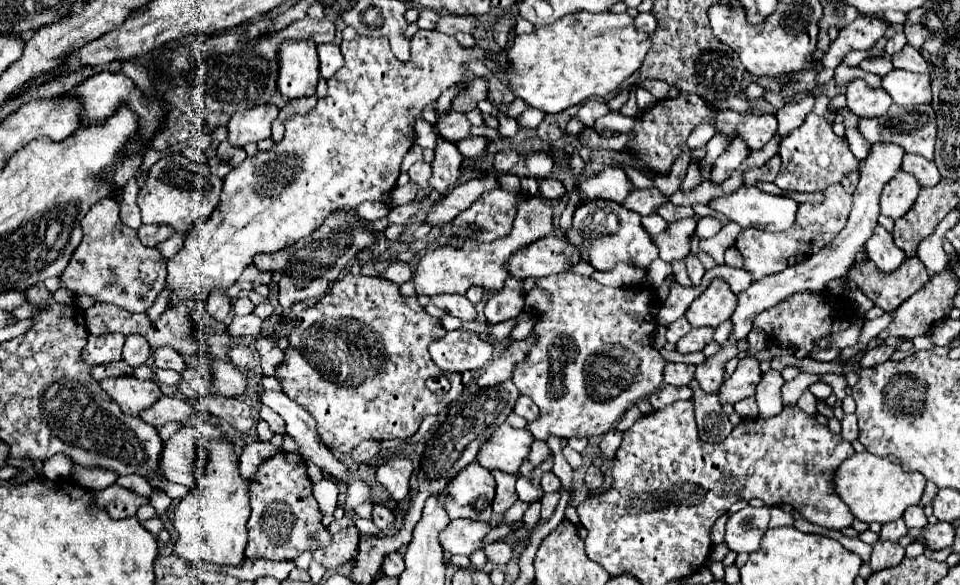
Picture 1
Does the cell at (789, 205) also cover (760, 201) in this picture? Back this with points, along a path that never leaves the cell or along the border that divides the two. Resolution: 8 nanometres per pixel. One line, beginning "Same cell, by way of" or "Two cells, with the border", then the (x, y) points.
Same cell, by way of (775, 206)

